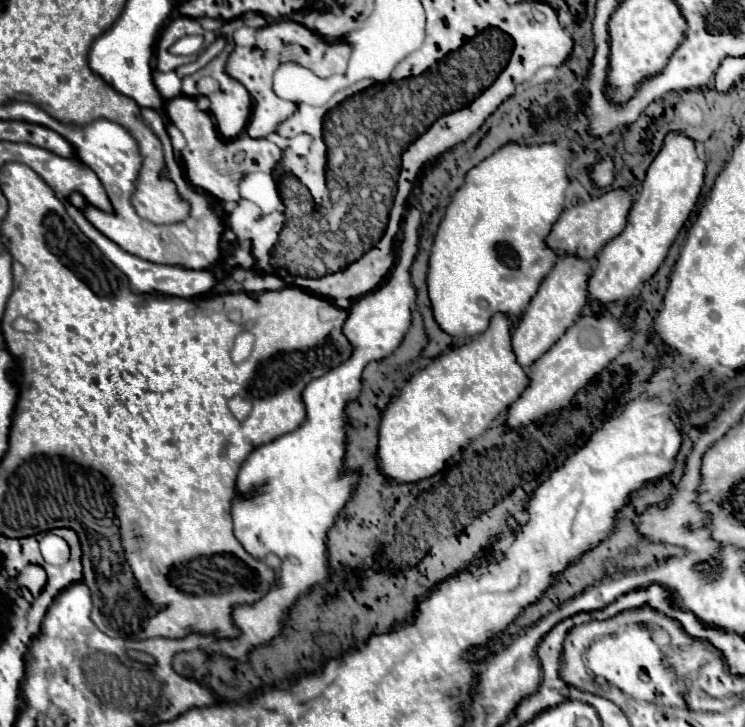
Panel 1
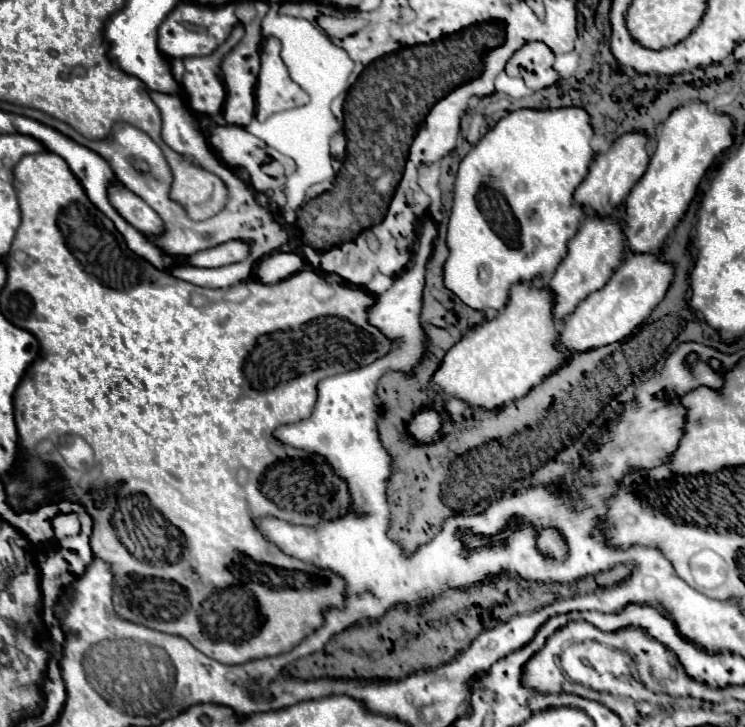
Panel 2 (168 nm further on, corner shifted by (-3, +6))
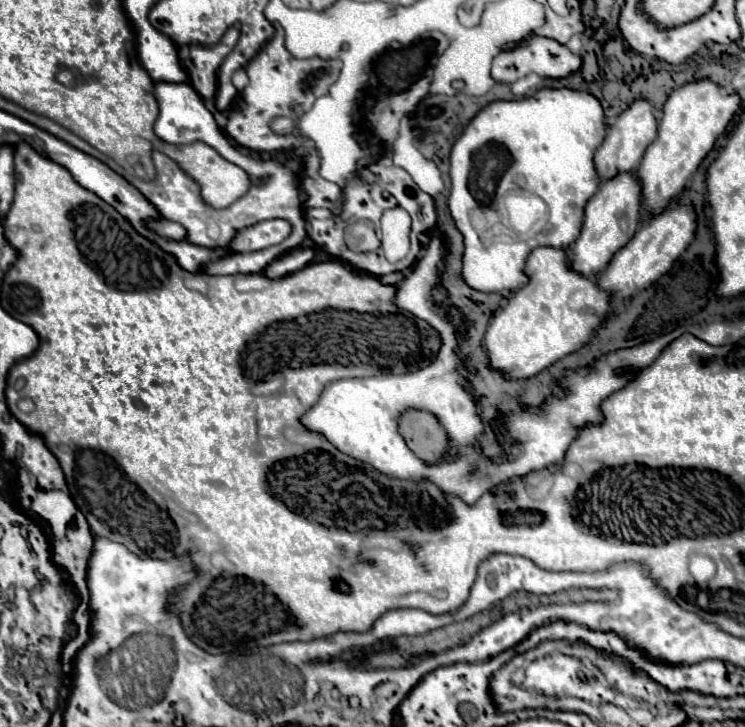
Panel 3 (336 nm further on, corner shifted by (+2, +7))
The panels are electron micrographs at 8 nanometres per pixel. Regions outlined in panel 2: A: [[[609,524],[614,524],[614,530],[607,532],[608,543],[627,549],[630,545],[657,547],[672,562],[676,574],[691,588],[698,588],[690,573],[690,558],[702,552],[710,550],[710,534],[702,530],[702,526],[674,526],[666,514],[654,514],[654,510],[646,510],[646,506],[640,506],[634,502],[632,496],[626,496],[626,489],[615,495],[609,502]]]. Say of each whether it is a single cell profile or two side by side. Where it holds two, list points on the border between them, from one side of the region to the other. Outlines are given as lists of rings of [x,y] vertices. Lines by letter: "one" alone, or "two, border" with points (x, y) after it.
A: one

